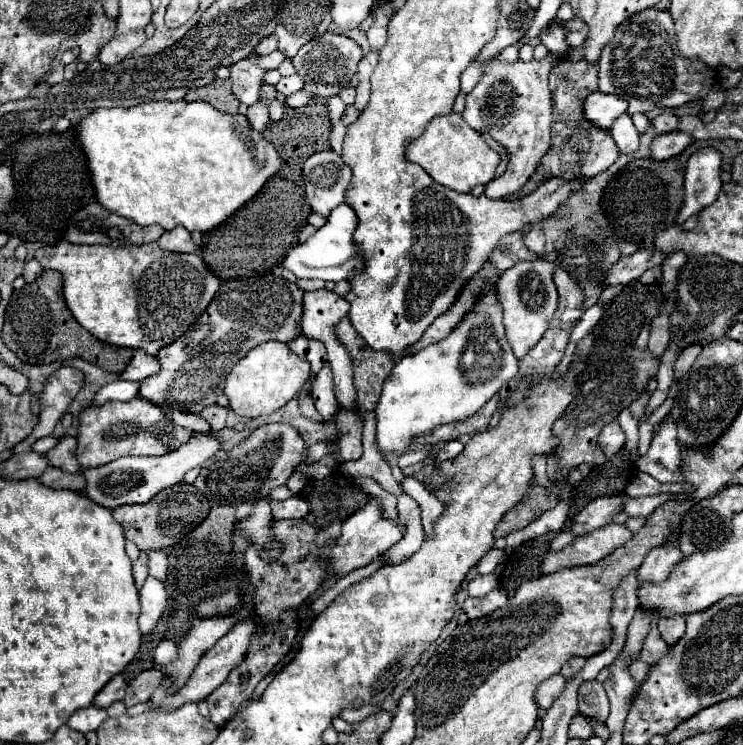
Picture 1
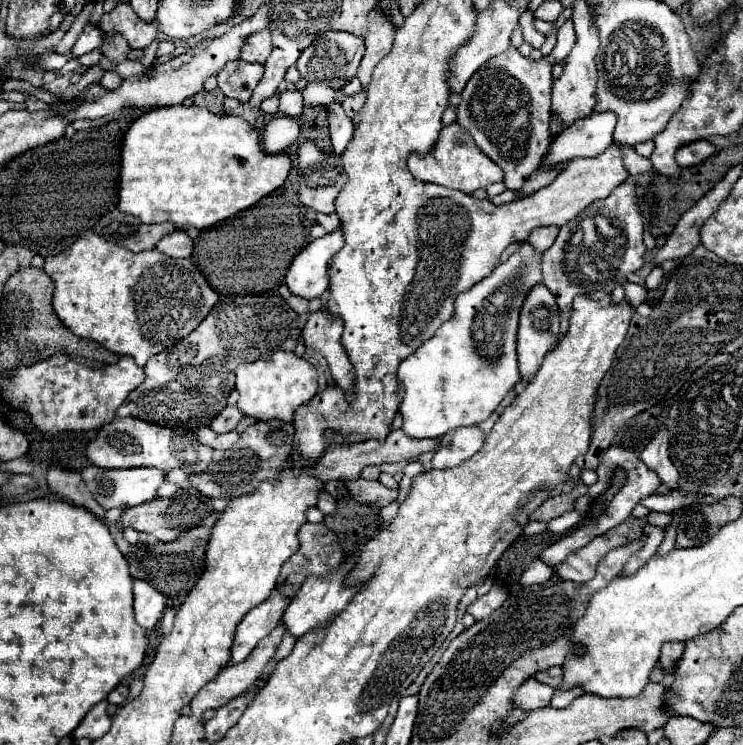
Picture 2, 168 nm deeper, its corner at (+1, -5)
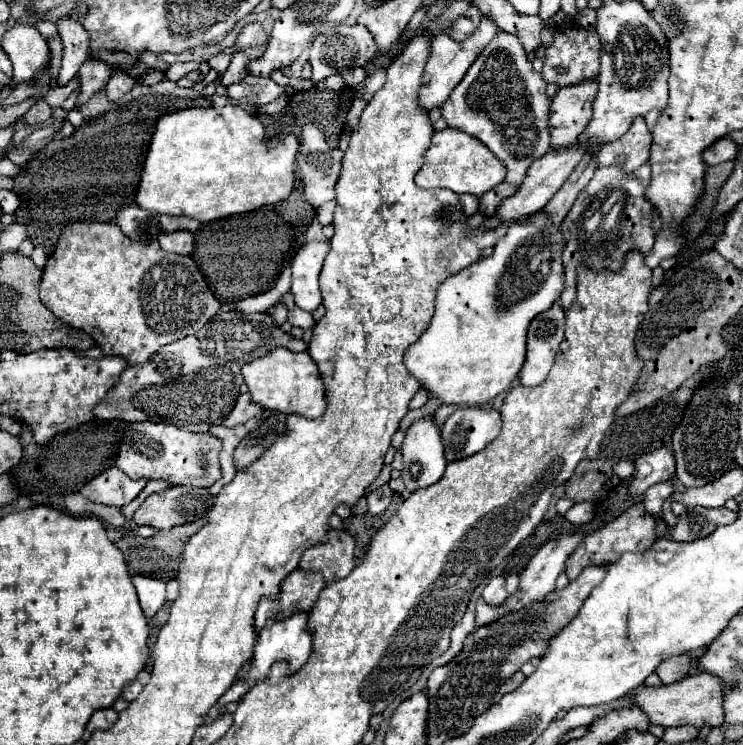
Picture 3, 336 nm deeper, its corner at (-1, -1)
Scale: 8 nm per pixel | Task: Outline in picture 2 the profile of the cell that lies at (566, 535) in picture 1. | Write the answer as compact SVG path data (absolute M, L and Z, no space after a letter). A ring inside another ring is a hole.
M538 557L538 559L534 559L534 561L530 563L530 567L524 571L524 575L520 577L520 583L522 583L522 585L544 583L544 581L548 581L552 575L554 575L552 567Z

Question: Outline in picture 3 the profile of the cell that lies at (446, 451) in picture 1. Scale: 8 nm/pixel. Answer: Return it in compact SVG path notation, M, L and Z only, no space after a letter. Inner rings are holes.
M458 407L442 427L442 443L446 461L474 455L482 451L502 429L500 411L492 407Z

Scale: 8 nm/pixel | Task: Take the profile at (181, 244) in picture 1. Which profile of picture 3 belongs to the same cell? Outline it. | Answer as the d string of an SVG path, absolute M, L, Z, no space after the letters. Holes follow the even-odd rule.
M172 231L160 235L160 247L166 253L180 253L180 255L190 255L194 249L194 235L190 231Z

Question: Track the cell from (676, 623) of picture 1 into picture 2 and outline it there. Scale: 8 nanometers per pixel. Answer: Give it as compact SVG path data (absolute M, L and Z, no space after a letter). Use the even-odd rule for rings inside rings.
M664 643L660 651L662 667L674 667L684 653L684 643Z

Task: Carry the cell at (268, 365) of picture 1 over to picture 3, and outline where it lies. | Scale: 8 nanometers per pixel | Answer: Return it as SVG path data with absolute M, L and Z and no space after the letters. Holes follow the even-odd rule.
M284 347L272 349L268 355L258 357L242 367L244 381L250 389L252 401L260 403L266 409L280 411L280 413L298 413L308 419L320 417L326 409L326 395L324 395L324 383L320 369L312 361L312 357L304 353L294 353Z

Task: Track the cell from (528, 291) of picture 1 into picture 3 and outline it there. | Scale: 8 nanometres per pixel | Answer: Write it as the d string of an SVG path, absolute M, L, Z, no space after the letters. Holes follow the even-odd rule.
M556 303L530 323L526 363L520 369L518 377L522 385L532 387L540 385L546 379L554 363L558 345L562 343L562 335L564 335L564 309Z

